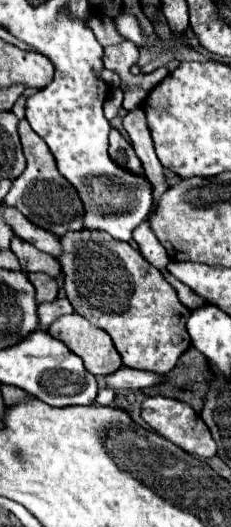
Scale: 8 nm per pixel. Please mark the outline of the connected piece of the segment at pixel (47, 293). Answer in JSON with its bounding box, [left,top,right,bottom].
[28,273,58,303]

